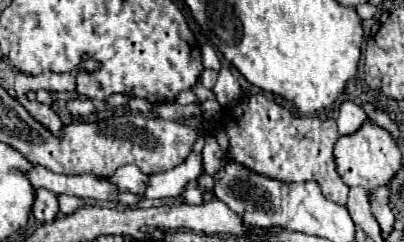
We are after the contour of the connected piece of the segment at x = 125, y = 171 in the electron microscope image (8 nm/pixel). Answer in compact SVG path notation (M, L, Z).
M127 164L127 166L121 166L111 182L115 186L121 186L121 190L129 190L129 192L137 192L137 194L143 194L145 188L147 188L147 182L149 182L149 176L143 174L137 166L133 164Z

